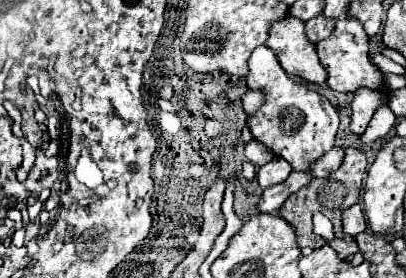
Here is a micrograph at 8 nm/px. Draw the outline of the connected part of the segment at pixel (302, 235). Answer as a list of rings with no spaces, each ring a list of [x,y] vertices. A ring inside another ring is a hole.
[[[349,147],[345,150],[345,159],[343,159],[343,165],[333,173],[329,175],[329,183],[323,183],[323,179],[313,179],[307,187],[299,189],[297,193],[293,193],[281,207],[279,215],[291,223],[295,227],[295,233],[297,233],[297,243],[299,247],[311,247],[311,249],[317,249],[319,247],[319,237],[315,237],[315,233],[311,231],[311,215],[321,211],[323,215],[327,215],[333,223],[333,231],[335,231],[335,237],[337,239],[347,239],[351,243],[353,237],[347,237],[343,231],[341,231],[341,213],[355,205],[359,201],[359,193],[361,193],[361,185],[363,185],[365,169],[367,169],[366,155],[362,149]]]

